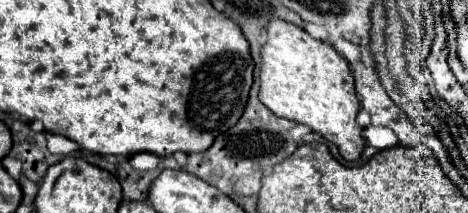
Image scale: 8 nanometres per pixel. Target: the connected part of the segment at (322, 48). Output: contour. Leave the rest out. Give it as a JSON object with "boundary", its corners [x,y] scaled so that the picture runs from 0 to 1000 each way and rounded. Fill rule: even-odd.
{"boundary":[[[577,94],[577,113],[568,122],[568,197],[560,207],[556,235],[556,479],[577,507],[590,545],[637,573],[637,582],[654,582],[658,601],[667,601],[671,620],[679,620],[684,638],[692,638],[701,667],[718,676],[731,742],[744,761],[761,761],[778,704],[778,648],[769,638],[774,601],[761,582],[761,535],[769,516],[769,479],[756,423],[756,366],[752,347],[744,347],[744,291],[697,197],[675,188],[667,169],[658,169],[641,122],[615,113],[607,94]]]}

